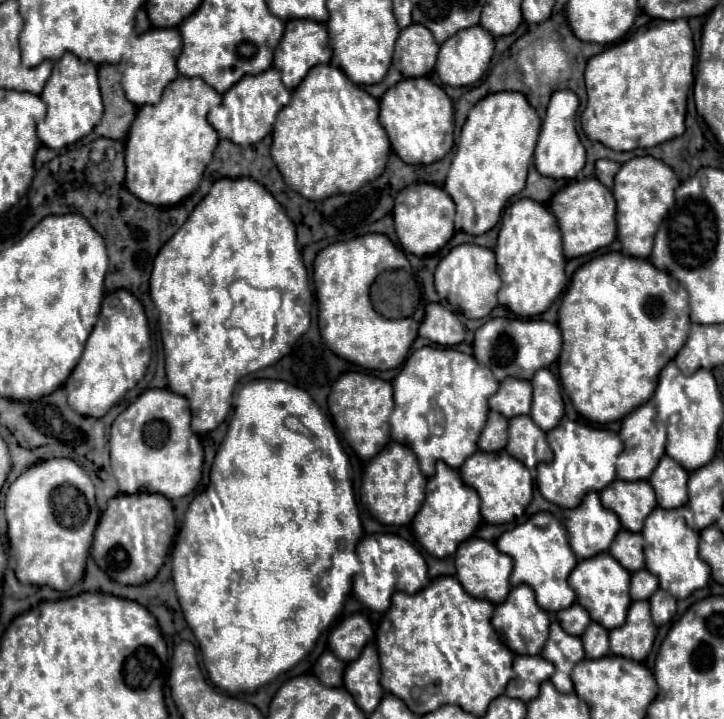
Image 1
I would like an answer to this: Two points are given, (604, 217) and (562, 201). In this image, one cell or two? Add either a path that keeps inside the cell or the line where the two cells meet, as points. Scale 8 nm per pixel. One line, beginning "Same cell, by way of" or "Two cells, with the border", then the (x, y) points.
Same cell, by way of (587, 208)

